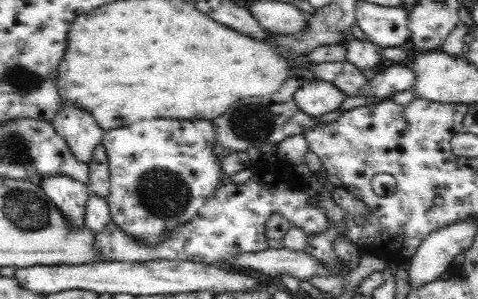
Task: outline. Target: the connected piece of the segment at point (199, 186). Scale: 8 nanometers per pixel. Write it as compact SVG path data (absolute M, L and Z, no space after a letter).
M141 120L122 128L104 133L102 142L109 155L110 190L107 203L111 218L123 232L143 239L145 243L158 243L165 233L191 220L201 208L207 196L219 188L220 159L211 153L214 144L215 126L201 120Z

